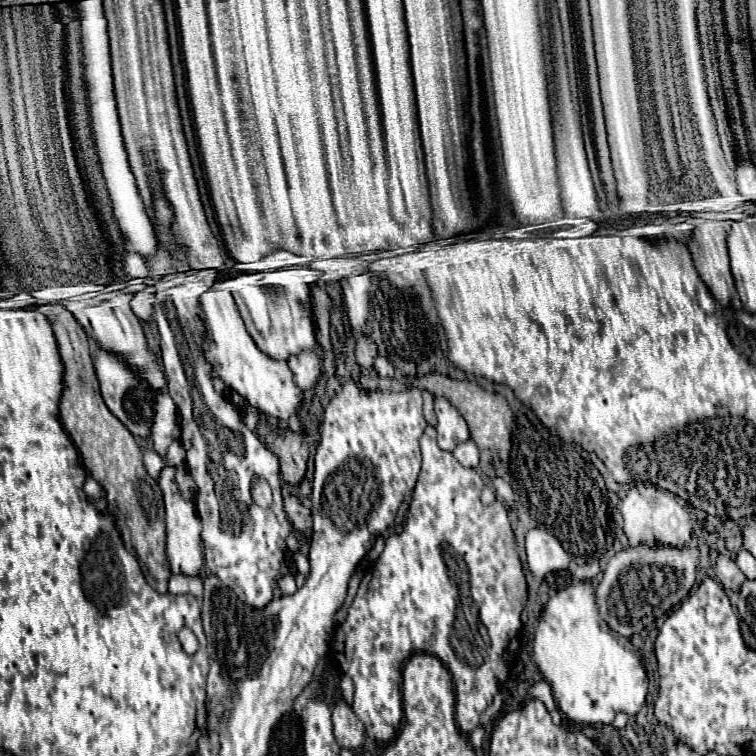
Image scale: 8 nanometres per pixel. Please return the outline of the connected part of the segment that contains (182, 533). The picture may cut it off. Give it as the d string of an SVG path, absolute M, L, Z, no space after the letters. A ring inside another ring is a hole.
M166 464L160 470L160 478L158 478L160 490L164 494L164 506L166 506L166 552L168 552L170 568L174 574L194 576L200 572L200 566L202 566L202 540L200 540L202 524L200 524L194 504L184 500L184 496L180 494L174 476L176 476L176 468Z

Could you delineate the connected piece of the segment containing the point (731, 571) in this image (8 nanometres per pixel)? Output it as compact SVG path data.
M720 554L716 558L714 570L716 570L716 576L718 576L718 580L722 582L722 586L726 590L738 592L742 588L742 584L746 582L746 576L740 572L740 568L734 564L734 560L728 558L728 556L724 556L724 554Z

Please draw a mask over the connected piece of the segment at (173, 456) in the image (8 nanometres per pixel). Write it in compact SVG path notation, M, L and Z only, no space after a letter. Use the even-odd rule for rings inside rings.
M179 439L172 442L172 446L168 448L168 456L166 460L174 466L180 466L180 464L185 464L186 452Z

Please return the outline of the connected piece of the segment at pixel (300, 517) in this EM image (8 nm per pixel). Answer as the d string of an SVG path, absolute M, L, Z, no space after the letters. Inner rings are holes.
M286 496L284 498L284 510L286 510L286 514L288 514L288 518L296 530L300 530L302 534L310 534L312 518L310 518L308 508L304 508L294 496Z

